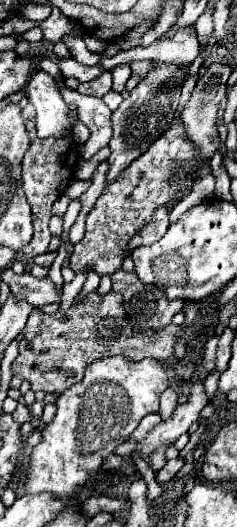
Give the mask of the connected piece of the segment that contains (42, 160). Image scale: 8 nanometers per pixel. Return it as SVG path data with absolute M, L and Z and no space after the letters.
M35 119L27 121L27 133L31 137L31 147L23 157L23 189L27 195L27 201L31 205L33 213L33 239L23 249L27 257L35 257L39 253L47 253L51 231L49 231L49 219L51 219L51 207L53 203L67 191L67 187L75 181L75 171L79 163L79 143L73 137L49 137L39 139L35 129Z

